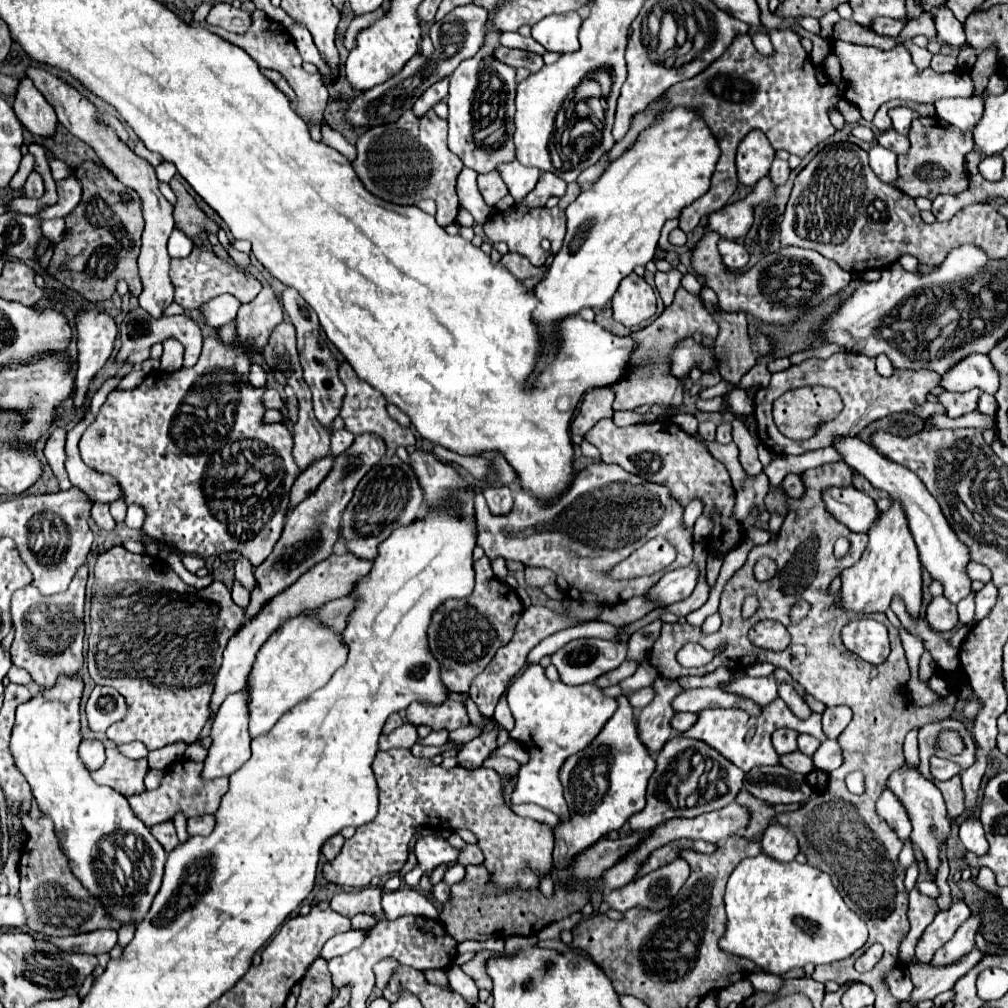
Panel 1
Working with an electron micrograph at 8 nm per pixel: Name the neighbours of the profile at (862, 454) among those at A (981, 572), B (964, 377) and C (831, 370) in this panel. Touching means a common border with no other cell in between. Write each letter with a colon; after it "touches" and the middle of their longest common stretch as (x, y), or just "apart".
A: touches (967, 573)
B: apart
C: touches (843, 437)

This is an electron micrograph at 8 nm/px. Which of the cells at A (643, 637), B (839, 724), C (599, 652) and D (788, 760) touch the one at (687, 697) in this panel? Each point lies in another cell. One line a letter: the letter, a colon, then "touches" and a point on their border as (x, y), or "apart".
A: apart
B: apart
C: apart
D: apart

